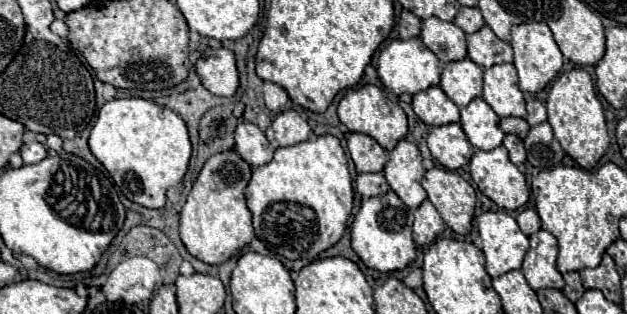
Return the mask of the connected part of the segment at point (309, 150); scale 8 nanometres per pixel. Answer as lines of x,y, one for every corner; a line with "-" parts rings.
334,135
310,137
312,141
302,141
290,147
280,147
274,159
266,165
252,169
252,179
246,187
246,203
254,219
256,237
274,253
286,259
316,259
322,251
340,241
346,231
348,217
354,207
352,179
348,173
348,161
340,139

